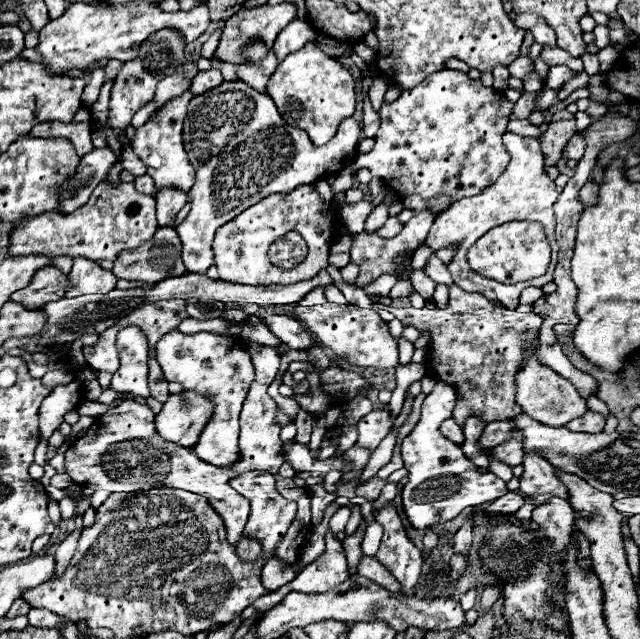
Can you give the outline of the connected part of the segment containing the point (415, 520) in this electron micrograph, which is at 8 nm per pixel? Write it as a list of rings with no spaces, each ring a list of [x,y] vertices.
[[[436,381],[432,393],[426,395],[422,403],[420,421],[410,431],[410,435],[404,437],[402,441],[402,459],[404,459],[404,467],[410,473],[408,483],[402,489],[402,503],[414,527],[434,529],[454,519],[464,509],[496,501],[498,497],[502,497],[508,491],[506,483],[500,477],[496,477],[492,471],[488,473],[480,471],[462,453],[460,445],[448,441],[440,433],[442,421],[452,417],[454,407],[456,407],[456,391],[452,389],[452,385],[444,385]]]

